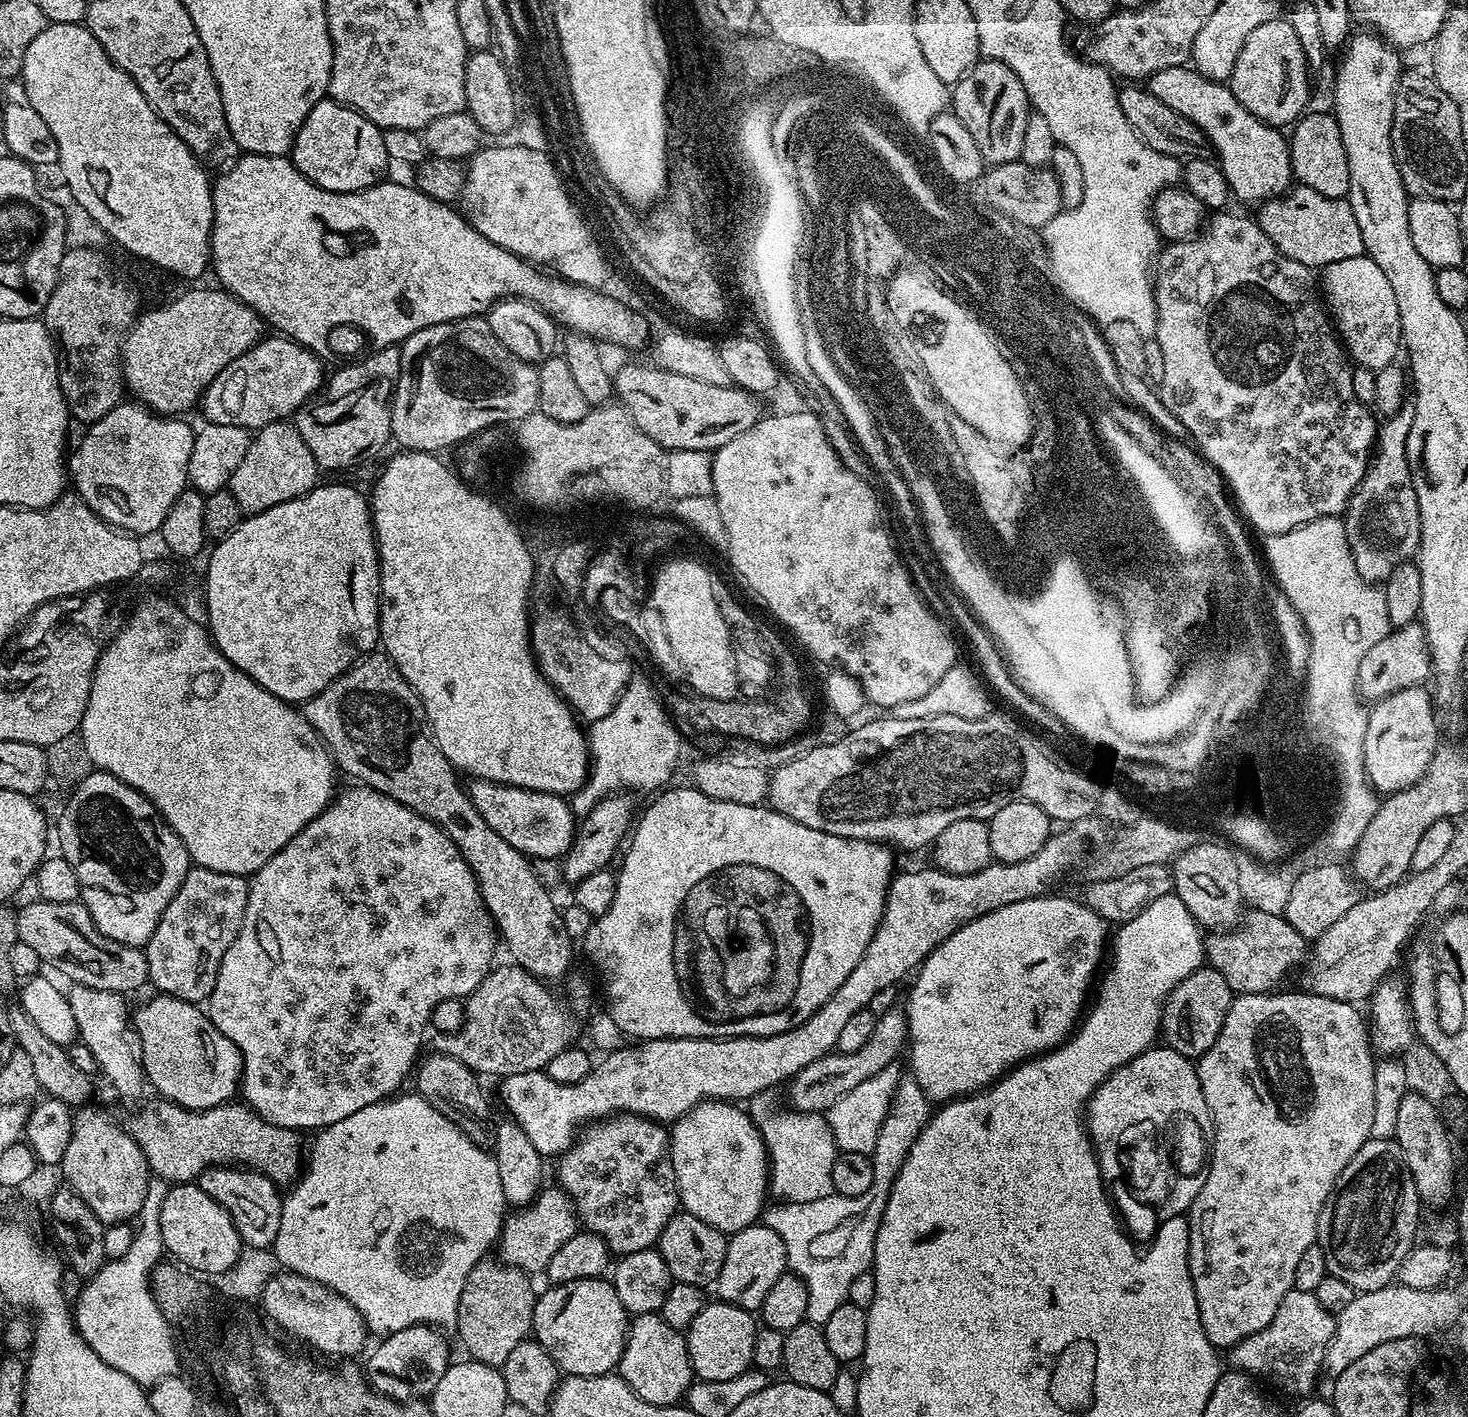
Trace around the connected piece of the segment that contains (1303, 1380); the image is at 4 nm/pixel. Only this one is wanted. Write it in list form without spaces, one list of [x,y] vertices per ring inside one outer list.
[[[1290,1291],[1266,1330],[1231,1349],[1231,1367],[1261,1381],[1277,1384],[1288,1396],[1311,1397],[1315,1393],[1312,1391],[1316,1388],[1316,1379],[1324,1372],[1328,1343],[1332,1341],[1335,1329],[1336,1316],[1322,1310],[1316,1293]]]

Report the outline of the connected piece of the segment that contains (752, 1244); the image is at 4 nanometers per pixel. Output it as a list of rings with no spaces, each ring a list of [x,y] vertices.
[[[762,1222],[743,1228],[740,1232],[731,1233],[726,1250],[726,1262],[722,1262],[722,1270],[714,1281],[714,1289],[721,1301],[739,1308],[758,1310],[770,1294],[770,1286],[778,1282],[778,1278],[788,1268],[788,1251],[782,1246],[782,1238],[774,1234]]]

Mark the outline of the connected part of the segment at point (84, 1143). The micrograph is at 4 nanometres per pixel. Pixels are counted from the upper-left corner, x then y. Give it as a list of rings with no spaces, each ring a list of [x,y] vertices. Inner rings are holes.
[[[84,1106],[75,1113],[70,1146],[61,1158],[58,1171],[65,1176],[67,1187],[94,1210],[105,1225],[122,1224],[140,1215],[150,1181],[150,1169],[136,1140],[120,1128],[100,1108]]]

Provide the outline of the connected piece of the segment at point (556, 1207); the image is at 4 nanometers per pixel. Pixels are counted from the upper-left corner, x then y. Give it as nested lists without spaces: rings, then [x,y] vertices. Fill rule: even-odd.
[[[559,1186],[548,1187],[541,1187],[540,1193],[529,1204],[517,1207],[513,1211],[516,1213],[513,1216],[511,1213],[500,1229],[499,1259],[515,1268],[522,1268],[529,1274],[543,1273],[550,1258],[554,1258],[554,1250],[558,1250],[562,1242],[574,1238],[578,1230],[578,1217],[572,1199]]]

